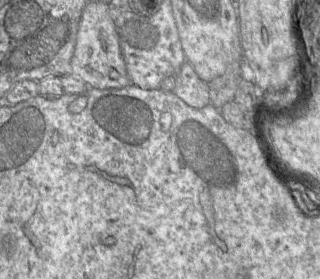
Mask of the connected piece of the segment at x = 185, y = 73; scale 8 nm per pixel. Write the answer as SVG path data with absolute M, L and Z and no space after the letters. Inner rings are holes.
M188 61L183 63L179 72L173 77L175 86L172 93L188 106L201 109L210 104L208 84L197 75Z

